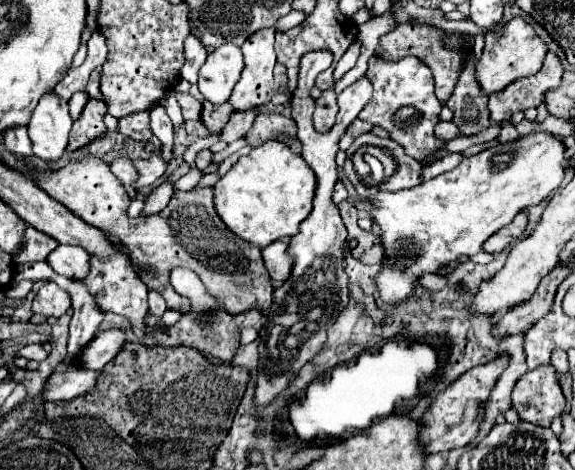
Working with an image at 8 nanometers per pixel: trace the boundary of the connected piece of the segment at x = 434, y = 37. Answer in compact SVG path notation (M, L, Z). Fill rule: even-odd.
M406 23L402 27L396 27L394 31L390 31L388 35L380 37L378 43L378 57L384 61L400 61L408 55L420 57L420 61L424 61L424 65L428 65L434 73L434 81L436 81L436 95L440 101L446 103L446 99L450 97L450 93L454 91L454 85L458 81L460 69L462 69L462 57L458 57L454 51L448 51L444 47L442 41L442 31L434 29L434 27L426 27L426 25L414 25L414 23ZM388 37L388 41L386 41Z

